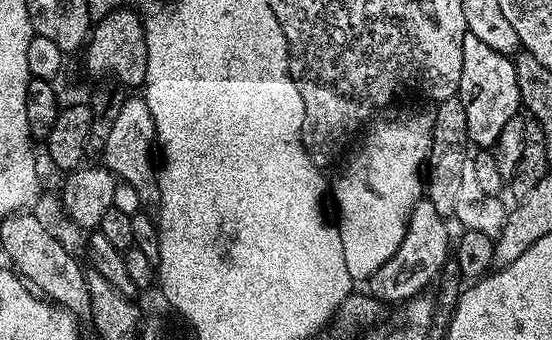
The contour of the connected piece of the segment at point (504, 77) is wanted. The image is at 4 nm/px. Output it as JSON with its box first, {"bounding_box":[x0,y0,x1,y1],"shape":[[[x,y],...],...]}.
{"bounding_box":[458,32,522,150],"shape":[[[472,32],[466,33],[462,42],[462,78],[458,95],[462,106],[466,106],[469,141],[480,150],[495,149],[498,134],[502,134],[506,122],[517,119],[522,108],[513,57],[490,50],[490,46],[474,38]]]}

